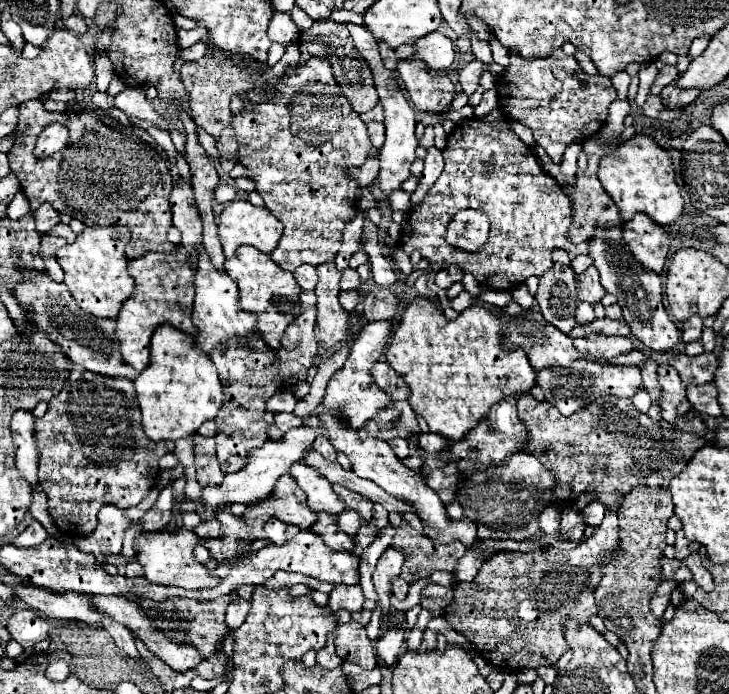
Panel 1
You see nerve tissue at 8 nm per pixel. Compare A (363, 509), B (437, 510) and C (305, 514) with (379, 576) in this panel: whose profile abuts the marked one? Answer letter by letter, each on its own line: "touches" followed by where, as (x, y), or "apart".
A: apart
B: apart
C: apart

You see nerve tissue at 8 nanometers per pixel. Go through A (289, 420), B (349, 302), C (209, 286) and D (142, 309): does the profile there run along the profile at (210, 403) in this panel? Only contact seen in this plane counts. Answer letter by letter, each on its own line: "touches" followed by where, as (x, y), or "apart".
A: apart
B: apart
C: touches (199, 346)
D: touches (152, 335)

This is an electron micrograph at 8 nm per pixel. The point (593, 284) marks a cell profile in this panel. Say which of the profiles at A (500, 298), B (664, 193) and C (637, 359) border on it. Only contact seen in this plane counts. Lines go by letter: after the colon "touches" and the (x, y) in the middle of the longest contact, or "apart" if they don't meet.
A: apart
B: apart
C: apart

